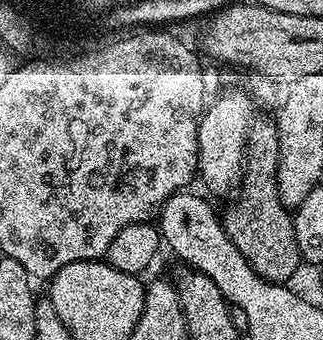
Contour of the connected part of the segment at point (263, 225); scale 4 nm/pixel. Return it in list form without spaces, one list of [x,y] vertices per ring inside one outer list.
[[[258,118],[252,124],[247,148],[245,175],[242,177],[241,186],[236,192],[236,195],[238,194],[237,200],[226,209],[225,215],[223,211],[223,222],[227,237],[231,237],[235,249],[239,249],[239,253],[243,253],[243,257],[249,262],[251,269],[255,269],[255,273],[259,273],[259,277],[263,277],[272,283],[288,284],[289,278],[296,273],[297,266],[302,266],[303,260],[299,253],[299,241],[295,241],[295,225],[290,208],[283,205],[277,188],[277,166],[281,156],[277,124],[272,118],[260,119]]]

